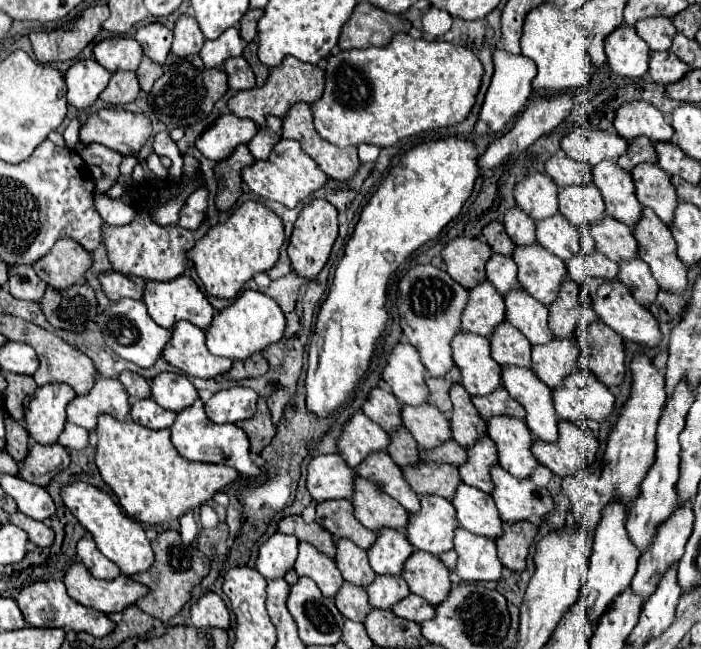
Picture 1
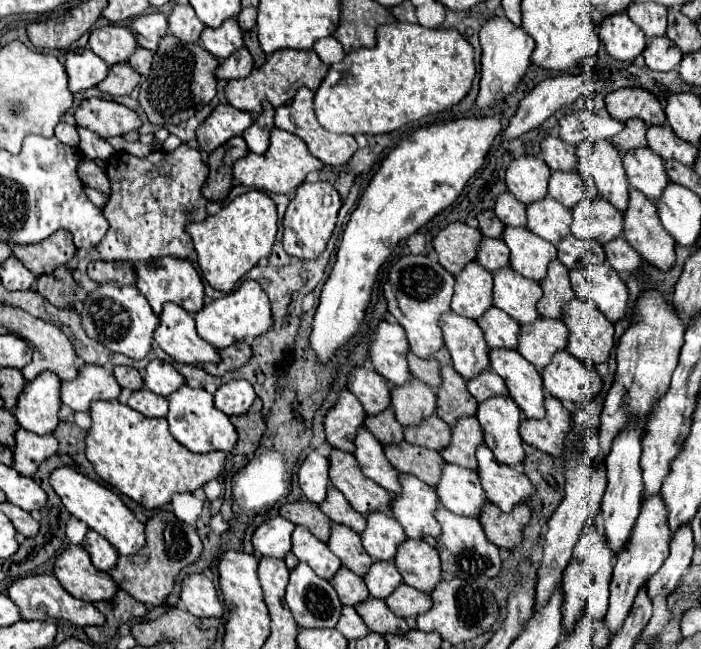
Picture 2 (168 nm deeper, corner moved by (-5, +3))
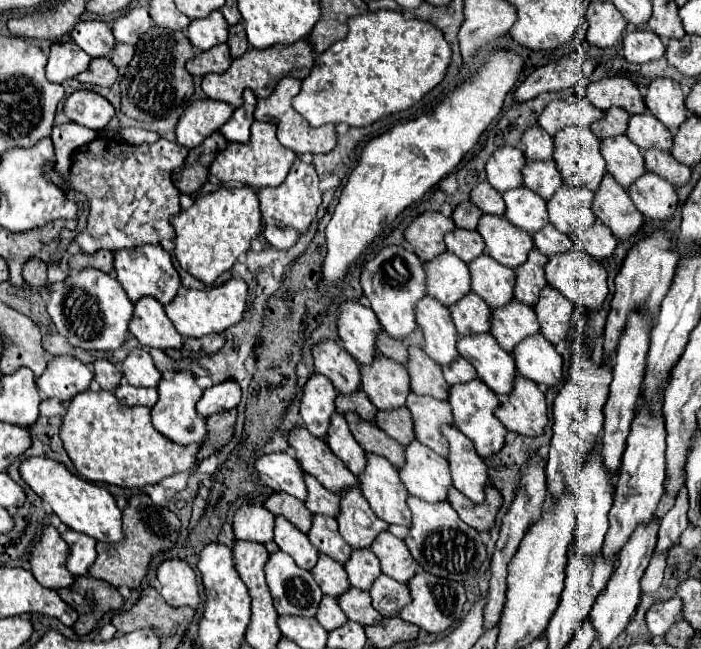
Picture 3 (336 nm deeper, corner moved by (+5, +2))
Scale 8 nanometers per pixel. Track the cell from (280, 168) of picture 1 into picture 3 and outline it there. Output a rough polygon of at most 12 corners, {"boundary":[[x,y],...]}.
{"boundary":[[256,120],[246,144],[210,164],[220,182],[284,182],[296,154],[272,122]]}

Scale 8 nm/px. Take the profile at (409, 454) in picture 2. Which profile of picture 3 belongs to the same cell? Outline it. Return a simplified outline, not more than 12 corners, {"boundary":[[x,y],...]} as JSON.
{"boundary":[[344,412],[352,436],[366,452],[404,464],[404,446],[356,412]]}

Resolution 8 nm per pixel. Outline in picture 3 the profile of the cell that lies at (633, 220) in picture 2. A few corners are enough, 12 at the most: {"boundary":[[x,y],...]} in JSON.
{"boundary":[[604,174],[592,210],[618,240],[644,222],[626,190]]}

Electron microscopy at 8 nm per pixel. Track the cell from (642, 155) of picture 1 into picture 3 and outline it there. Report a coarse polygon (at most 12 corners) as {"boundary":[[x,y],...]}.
{"boundary":[[606,110],[592,132],[602,140],[624,134],[626,110]]}

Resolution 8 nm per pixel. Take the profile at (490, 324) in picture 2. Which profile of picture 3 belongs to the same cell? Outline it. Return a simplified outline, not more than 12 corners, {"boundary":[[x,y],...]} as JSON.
{"boundary":[[474,292],[450,306],[462,336],[490,332],[490,308]]}

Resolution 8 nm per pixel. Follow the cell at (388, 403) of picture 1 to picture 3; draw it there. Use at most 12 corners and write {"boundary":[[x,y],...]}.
{"boundary":[[336,340],[312,346],[314,370],[342,394],[360,388],[358,362]]}

